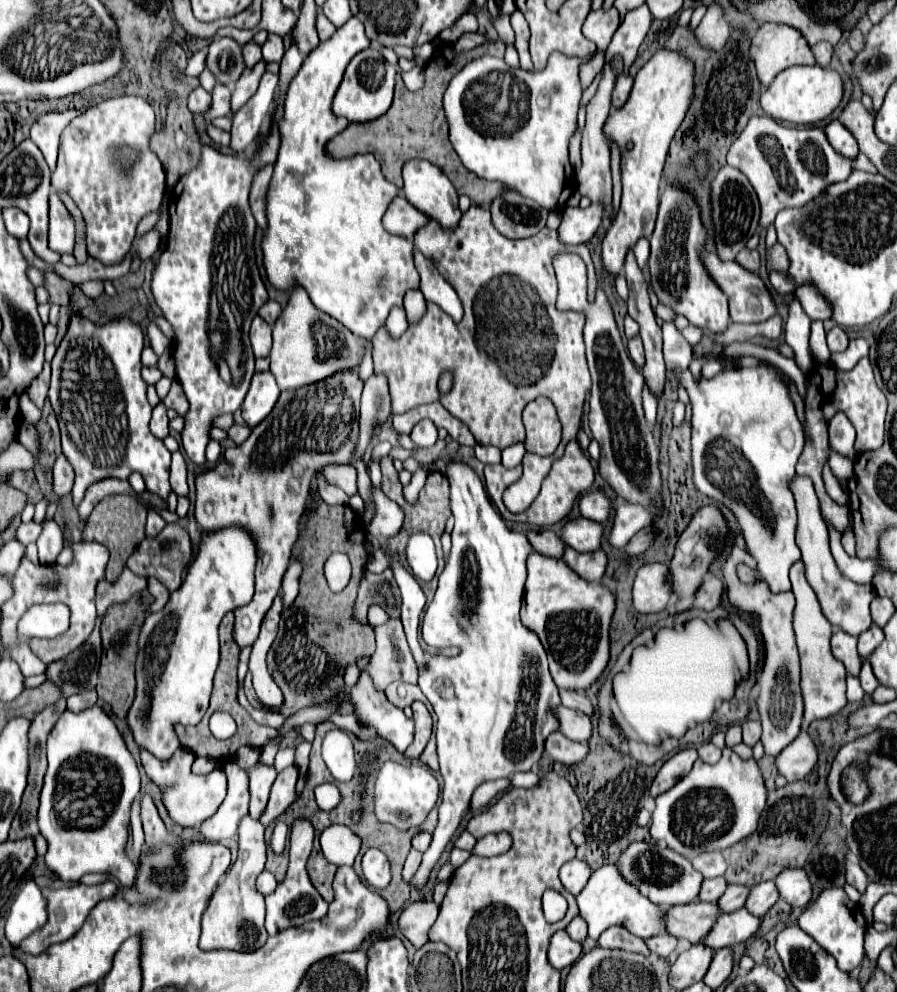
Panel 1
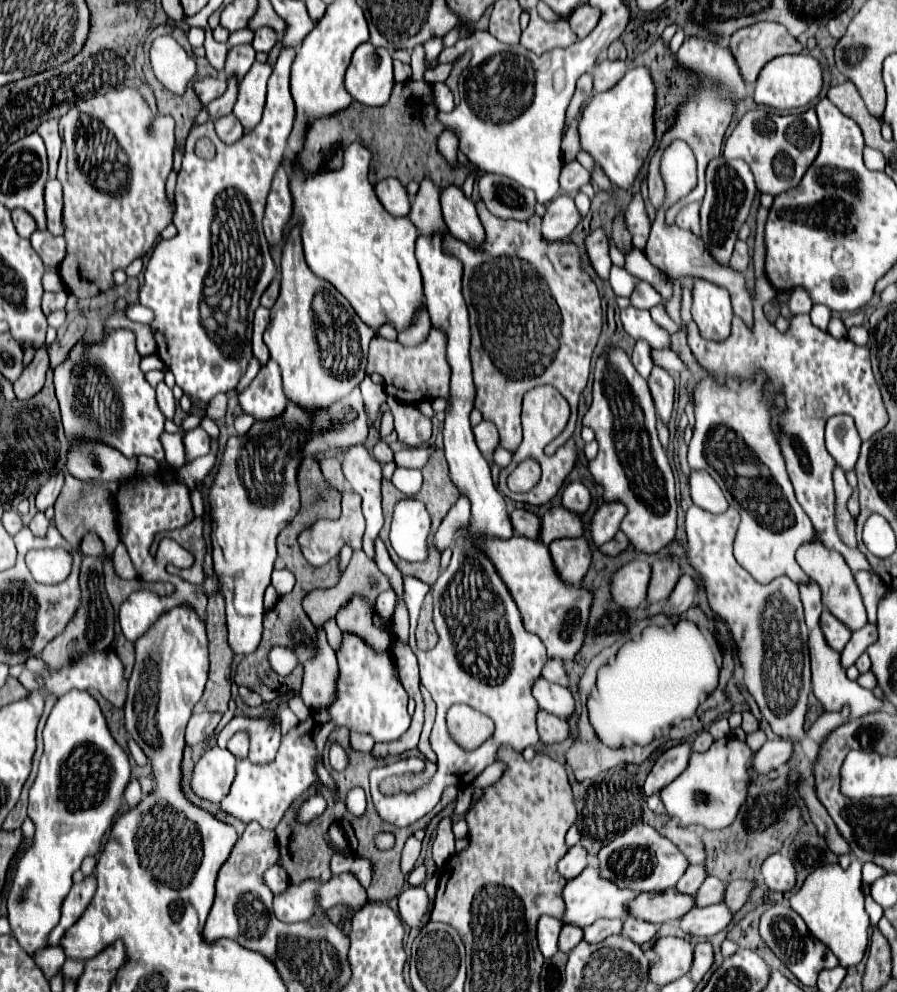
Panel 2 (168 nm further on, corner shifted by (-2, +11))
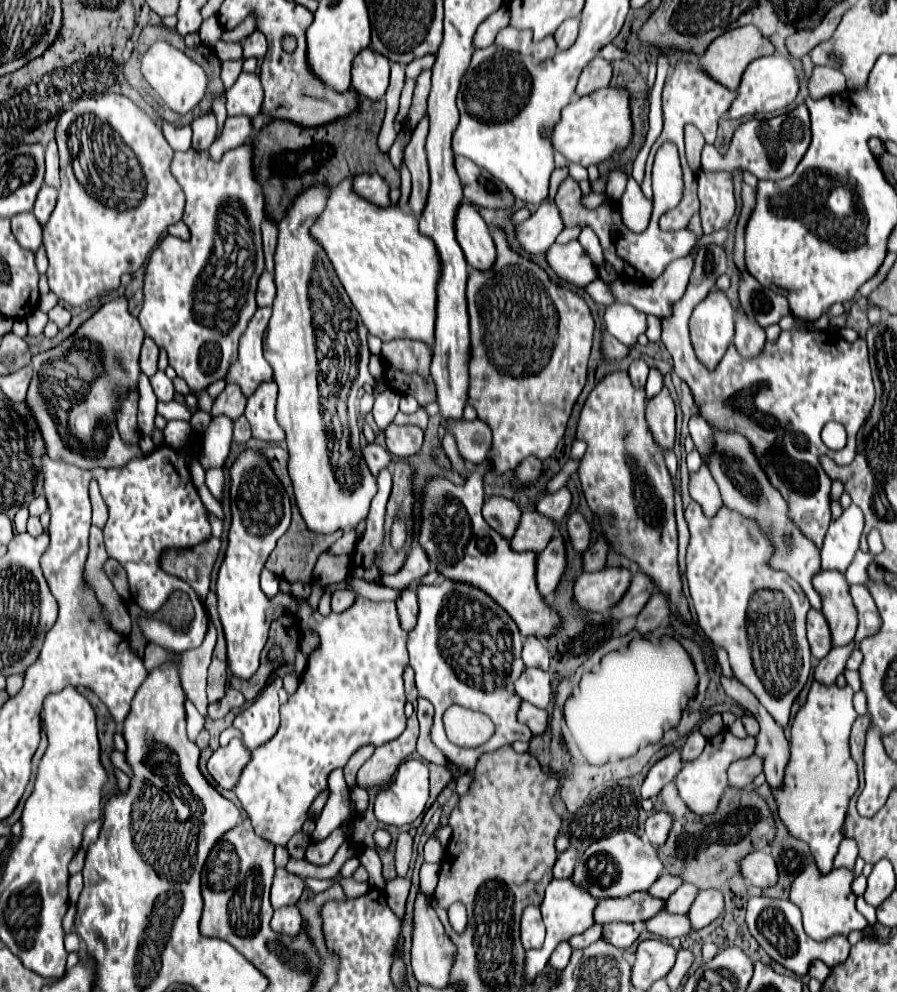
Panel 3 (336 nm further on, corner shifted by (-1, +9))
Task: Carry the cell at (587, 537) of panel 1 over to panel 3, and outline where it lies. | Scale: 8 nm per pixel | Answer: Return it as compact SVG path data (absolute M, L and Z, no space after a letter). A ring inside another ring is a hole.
M533 511L533 513L523 513L521 523L517 527L517 533L511 539L513 549L517 551L543 551L551 537L555 535L557 525L549 517Z

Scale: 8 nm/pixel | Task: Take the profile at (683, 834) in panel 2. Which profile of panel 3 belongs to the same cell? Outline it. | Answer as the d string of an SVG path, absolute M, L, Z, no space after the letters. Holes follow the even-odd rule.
M659 811L659 813L651 815L645 821L645 835L651 841L651 845L655 845L655 847L665 845L669 831L671 831L671 825L673 825L673 817L667 811Z

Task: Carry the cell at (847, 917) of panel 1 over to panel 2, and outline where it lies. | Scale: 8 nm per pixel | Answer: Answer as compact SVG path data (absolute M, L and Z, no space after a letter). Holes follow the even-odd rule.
M852 859L848 869L842 869L838 863L830 863L812 871L802 887L792 893L790 907L804 919L810 933L840 959L842 967L852 967L862 961L868 947L870 921L864 911L862 863L858 859Z

